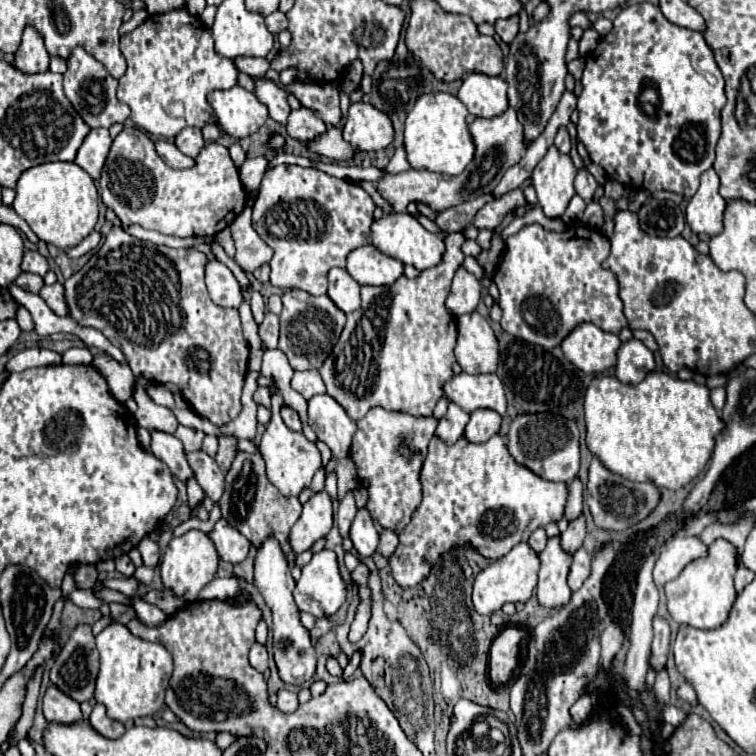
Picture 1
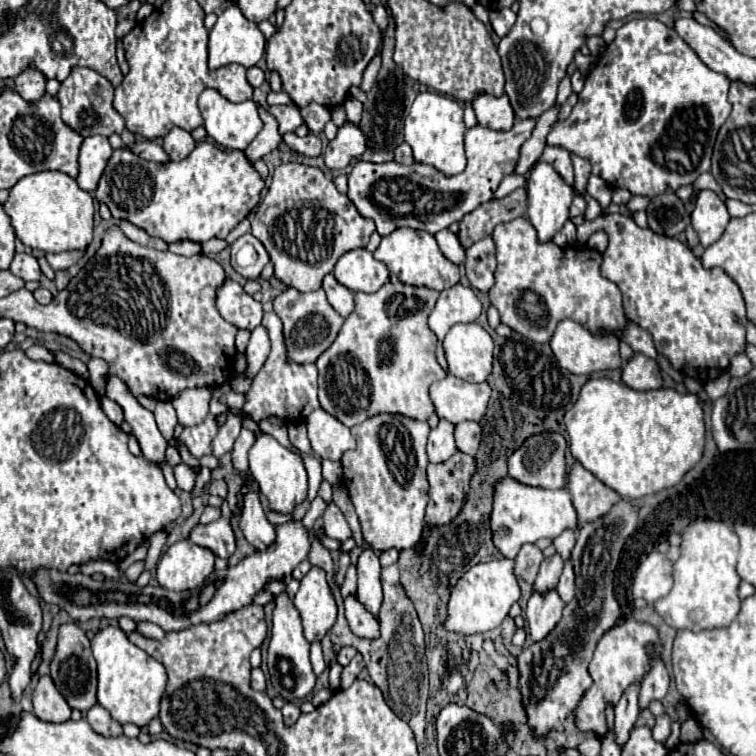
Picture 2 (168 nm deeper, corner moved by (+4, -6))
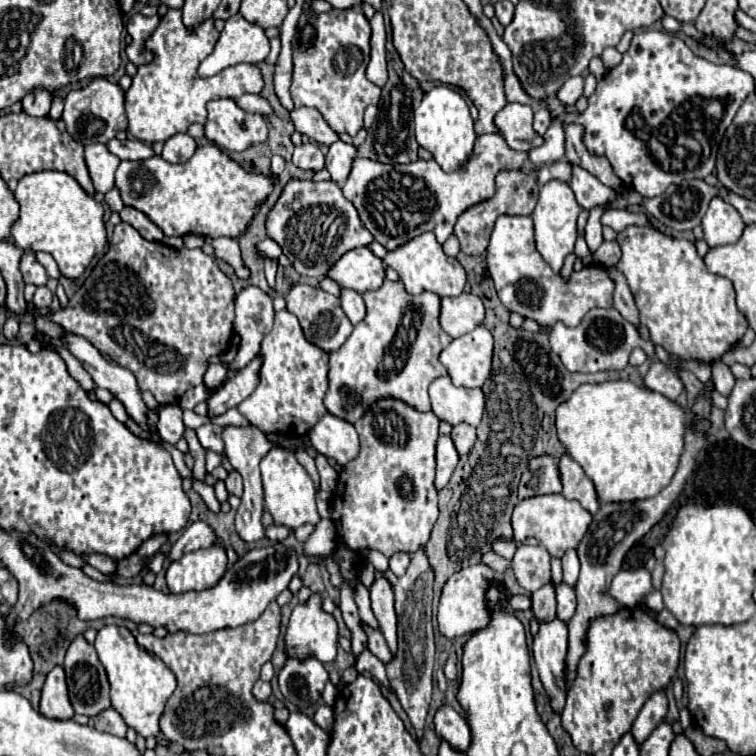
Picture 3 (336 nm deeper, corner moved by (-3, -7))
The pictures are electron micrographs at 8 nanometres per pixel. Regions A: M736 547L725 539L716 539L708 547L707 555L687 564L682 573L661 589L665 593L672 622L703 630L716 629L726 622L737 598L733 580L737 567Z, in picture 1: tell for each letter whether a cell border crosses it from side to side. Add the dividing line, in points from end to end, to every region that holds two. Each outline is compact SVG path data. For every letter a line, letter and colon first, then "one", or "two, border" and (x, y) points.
A: one

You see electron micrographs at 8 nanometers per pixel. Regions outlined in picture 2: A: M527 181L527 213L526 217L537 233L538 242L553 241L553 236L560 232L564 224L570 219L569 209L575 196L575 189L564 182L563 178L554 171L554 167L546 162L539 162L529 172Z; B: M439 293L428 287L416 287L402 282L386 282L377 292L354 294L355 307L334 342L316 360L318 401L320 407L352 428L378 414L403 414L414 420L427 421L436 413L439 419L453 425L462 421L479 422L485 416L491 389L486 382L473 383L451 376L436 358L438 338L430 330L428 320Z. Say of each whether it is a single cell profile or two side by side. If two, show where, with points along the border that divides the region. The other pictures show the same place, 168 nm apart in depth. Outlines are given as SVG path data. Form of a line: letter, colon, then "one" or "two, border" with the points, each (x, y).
A: one
B: two, border (447, 375), (435, 381), (428, 389), (428, 395), (433, 403), (435, 412)

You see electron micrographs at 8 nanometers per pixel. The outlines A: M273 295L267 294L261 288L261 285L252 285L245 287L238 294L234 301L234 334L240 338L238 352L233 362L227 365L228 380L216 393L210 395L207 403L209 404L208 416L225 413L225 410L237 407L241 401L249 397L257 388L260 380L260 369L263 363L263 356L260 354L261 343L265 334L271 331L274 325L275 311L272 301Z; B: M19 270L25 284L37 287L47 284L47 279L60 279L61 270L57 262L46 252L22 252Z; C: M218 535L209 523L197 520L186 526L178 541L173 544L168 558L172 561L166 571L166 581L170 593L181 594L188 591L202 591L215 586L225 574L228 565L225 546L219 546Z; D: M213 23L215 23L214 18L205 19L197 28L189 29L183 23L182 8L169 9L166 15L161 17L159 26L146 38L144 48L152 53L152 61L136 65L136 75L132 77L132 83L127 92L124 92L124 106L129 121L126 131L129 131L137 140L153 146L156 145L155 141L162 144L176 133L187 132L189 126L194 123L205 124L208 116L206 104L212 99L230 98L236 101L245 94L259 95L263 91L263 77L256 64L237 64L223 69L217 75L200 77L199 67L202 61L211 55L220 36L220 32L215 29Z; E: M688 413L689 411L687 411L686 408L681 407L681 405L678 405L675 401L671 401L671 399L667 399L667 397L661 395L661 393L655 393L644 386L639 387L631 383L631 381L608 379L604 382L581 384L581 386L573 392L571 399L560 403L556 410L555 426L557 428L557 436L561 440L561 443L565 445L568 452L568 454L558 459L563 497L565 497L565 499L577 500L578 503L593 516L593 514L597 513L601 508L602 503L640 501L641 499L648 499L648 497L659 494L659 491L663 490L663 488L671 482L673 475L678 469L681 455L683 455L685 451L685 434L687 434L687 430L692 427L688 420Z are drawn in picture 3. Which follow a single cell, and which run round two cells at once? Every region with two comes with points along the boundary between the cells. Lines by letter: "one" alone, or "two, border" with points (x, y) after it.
A: two, border (259, 354), (243, 366), (228, 378)
B: two, border (36, 252), (36, 259), (50, 277)
C: two, border (217, 545), (212, 544), (185, 552), (179, 558), (172, 561)
D: one
E: two, border (568, 453), (592, 482), (596, 488), (597, 496), (602, 502)

